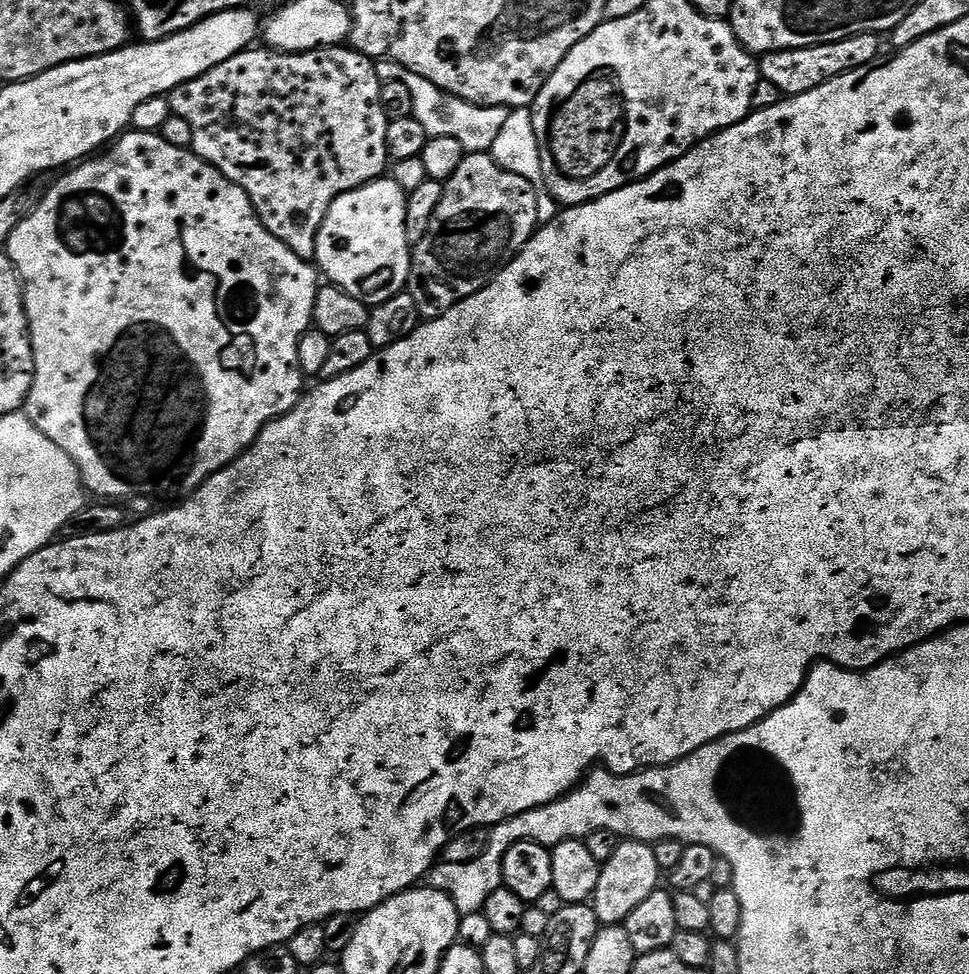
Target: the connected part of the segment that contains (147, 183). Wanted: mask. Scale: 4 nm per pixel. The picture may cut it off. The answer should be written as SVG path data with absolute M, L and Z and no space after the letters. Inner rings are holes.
M128 130L107 151L100 155L85 159L83 162L77 163L71 170L65 171L61 175L65 176L48 193L46 191L43 193L40 203L32 209L29 216L22 222L18 222L14 234L10 234L6 245L8 257L16 265L16 273L19 274L24 289L24 309L28 319L28 336L32 339L34 370L36 371L32 389L27 400L24 401L22 411L25 416L30 418L30 422L34 422L34 426L38 426L38 430L42 430L42 434L46 434L46 438L50 438L50 442L54 442L54 446L62 446L62 450L66 450L66 454L70 454L74 466L78 466L85 489L91 495L93 492L96 498L107 498L112 502L120 502L123 501L123 496L125 498L165 496L168 502L179 502L198 491L215 472L222 470L227 464L237 460L246 449L251 448L260 431L271 420L285 416L289 410L296 407L296 403L306 388L304 385L306 377L300 371L300 363L298 362L298 342L302 342L302 338L313 327L314 302L322 284L321 281L316 281L317 269L309 261L298 258L298 254L294 254L285 244L278 242L278 238L274 238L274 234L270 234L270 230L266 230L266 226L262 226L248 195L237 184L230 182L230 178L226 178L214 166L210 166L202 158L198 158L191 148L170 146L170 142L166 142L166 138L159 132Z

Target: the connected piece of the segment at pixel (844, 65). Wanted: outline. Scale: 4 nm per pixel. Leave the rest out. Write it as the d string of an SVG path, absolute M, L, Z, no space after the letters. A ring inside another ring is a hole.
M875 32L858 34L854 38L842 38L842 42L819 44L809 48L795 48L781 52L765 52L759 57L760 75L772 82L785 97L806 94L834 78L859 68L868 68L877 63L881 37Z

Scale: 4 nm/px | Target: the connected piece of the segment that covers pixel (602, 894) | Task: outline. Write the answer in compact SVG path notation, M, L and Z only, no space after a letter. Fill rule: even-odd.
M625 839L618 846L618 850L614 850L611 858L600 865L598 886L590 903L594 914L598 914L601 925L623 925L624 920L630 918L630 914L642 902L646 902L646 898L650 898L650 894L657 892L661 887L660 879L662 873L654 858L653 845L643 840Z

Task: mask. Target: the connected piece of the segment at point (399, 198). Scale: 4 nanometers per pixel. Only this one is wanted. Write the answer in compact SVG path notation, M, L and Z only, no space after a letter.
M381 178L342 194L330 206L316 239L315 267L329 276L335 287L346 290L369 306L386 302L394 294L405 291L408 287L408 275L412 269L412 248L406 238L406 202L408 193L391 178Z

